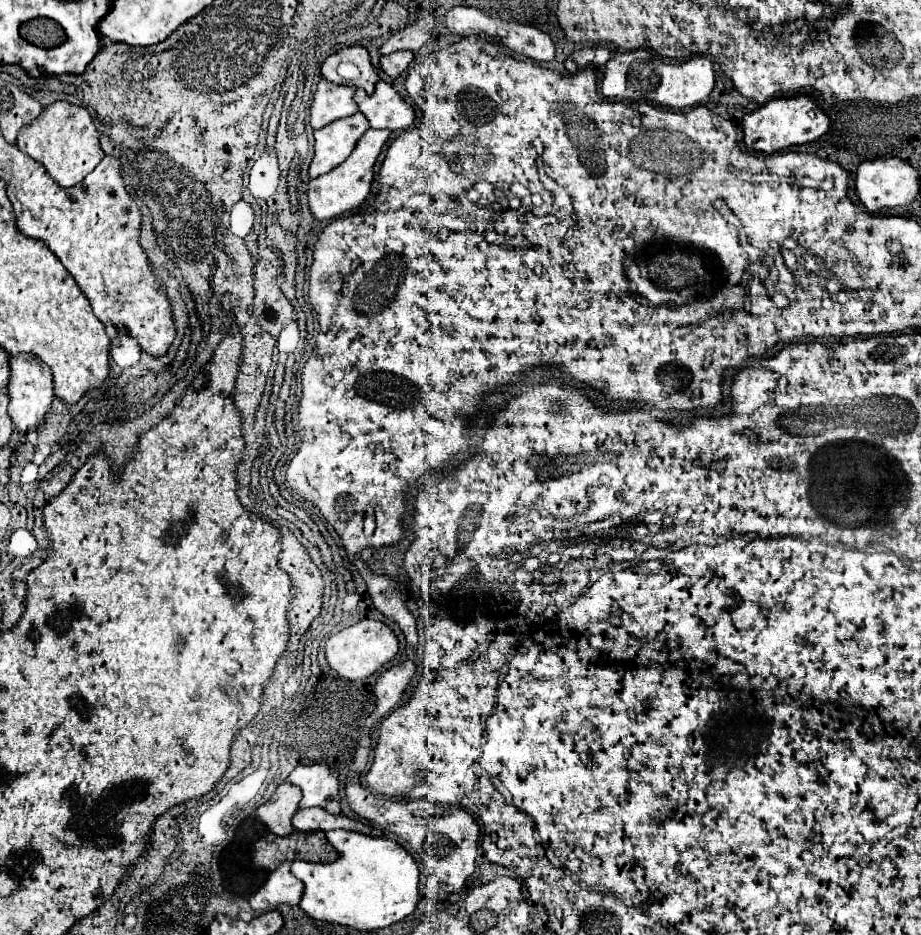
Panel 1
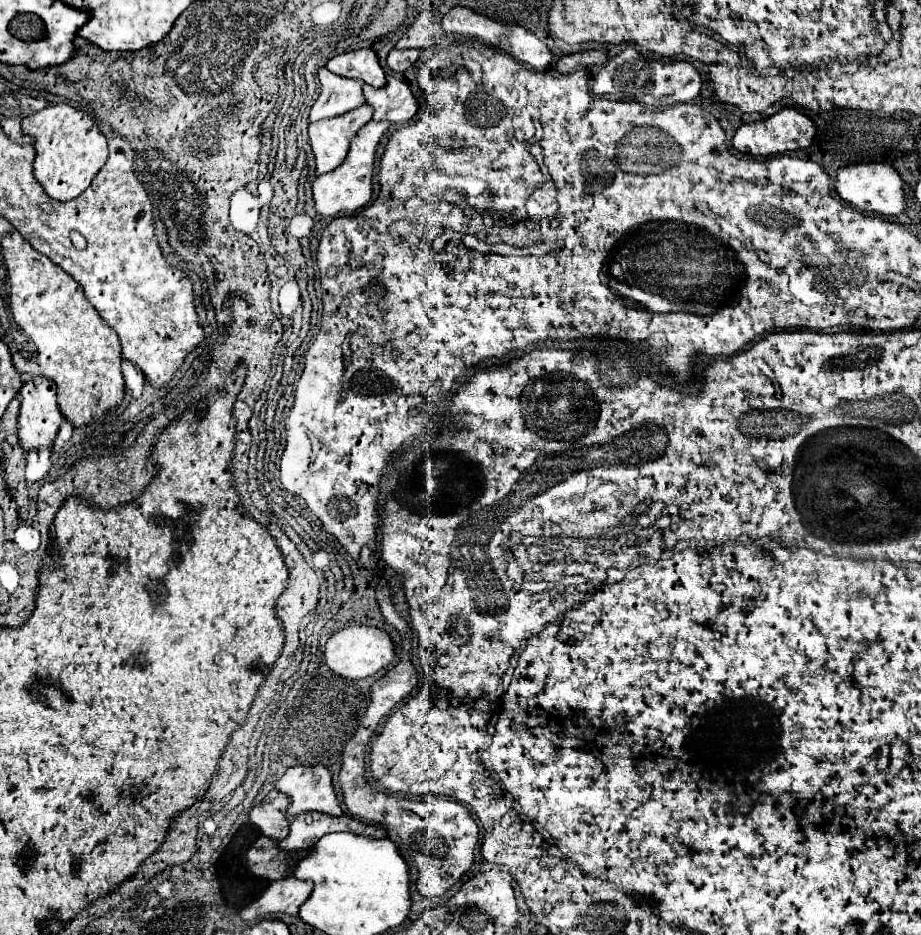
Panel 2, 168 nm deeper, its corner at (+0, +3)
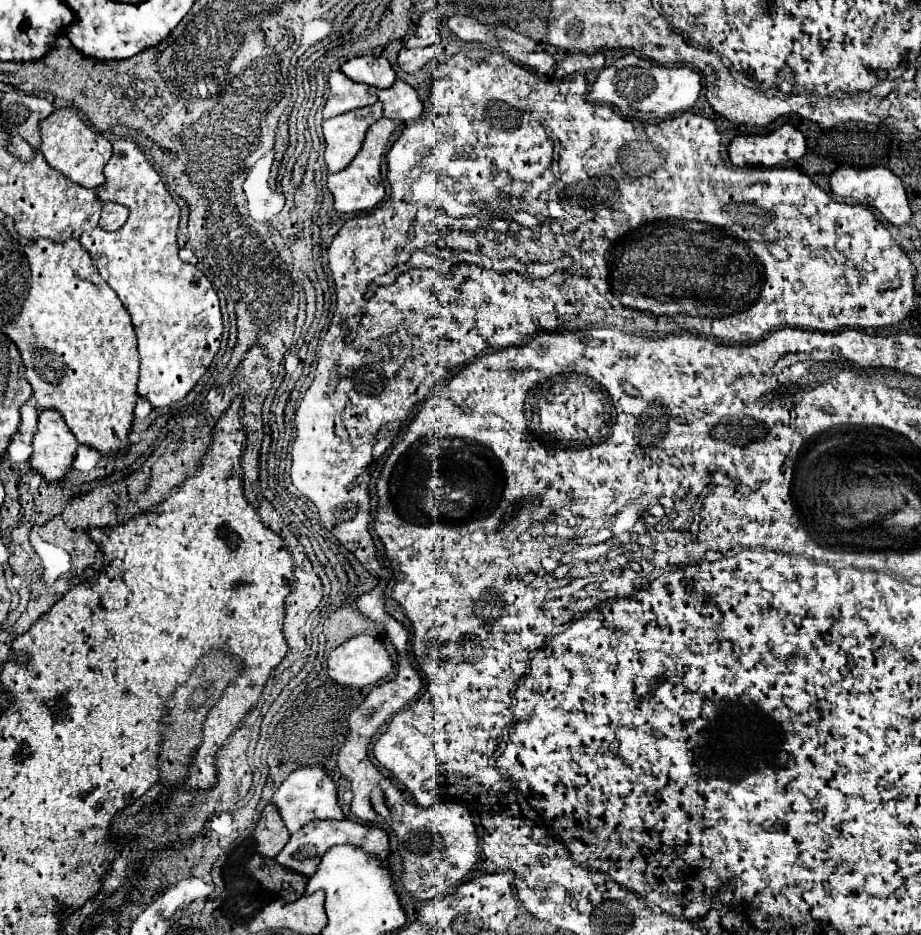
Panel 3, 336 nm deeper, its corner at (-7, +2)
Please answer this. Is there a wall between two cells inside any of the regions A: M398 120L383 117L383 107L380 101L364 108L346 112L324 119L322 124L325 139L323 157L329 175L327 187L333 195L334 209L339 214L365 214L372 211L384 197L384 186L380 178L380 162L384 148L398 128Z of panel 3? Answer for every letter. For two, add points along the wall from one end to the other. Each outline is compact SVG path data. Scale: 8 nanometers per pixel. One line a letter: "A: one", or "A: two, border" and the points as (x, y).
A: two, border (382, 117), (365, 132), (361, 146), (349, 163), (339, 171), (329, 173)

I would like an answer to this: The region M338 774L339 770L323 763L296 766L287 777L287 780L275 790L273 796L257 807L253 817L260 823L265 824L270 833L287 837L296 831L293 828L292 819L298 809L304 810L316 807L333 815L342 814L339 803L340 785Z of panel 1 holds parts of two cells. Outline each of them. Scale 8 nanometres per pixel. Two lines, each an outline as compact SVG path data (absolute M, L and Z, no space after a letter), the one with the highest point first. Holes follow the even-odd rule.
M328 764L299 765L287 777L287 783L300 788L299 809L321 808L333 815L341 813L339 770Z
M285 781L267 802L257 807L253 817L265 824L270 833L287 837L296 831L292 819L299 809L300 797L300 788Z

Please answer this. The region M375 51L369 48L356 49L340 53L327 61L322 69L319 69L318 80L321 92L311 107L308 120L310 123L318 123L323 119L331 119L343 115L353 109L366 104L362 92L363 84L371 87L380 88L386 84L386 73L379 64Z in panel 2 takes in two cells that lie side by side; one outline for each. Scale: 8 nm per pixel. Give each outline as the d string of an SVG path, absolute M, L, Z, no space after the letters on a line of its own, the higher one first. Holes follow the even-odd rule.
M369 48L340 53L327 61L325 67L344 78L360 79L364 84L380 88L386 84L386 73L375 51Z
M325 66L319 69L318 80L321 92L311 107L308 120L318 123L343 115L366 104L360 79L349 79L331 73Z

